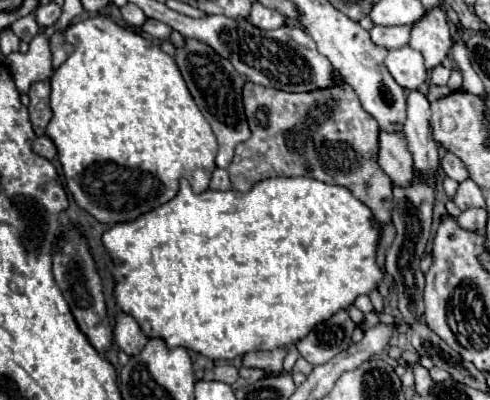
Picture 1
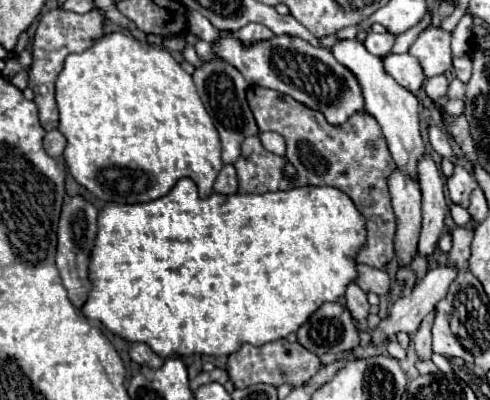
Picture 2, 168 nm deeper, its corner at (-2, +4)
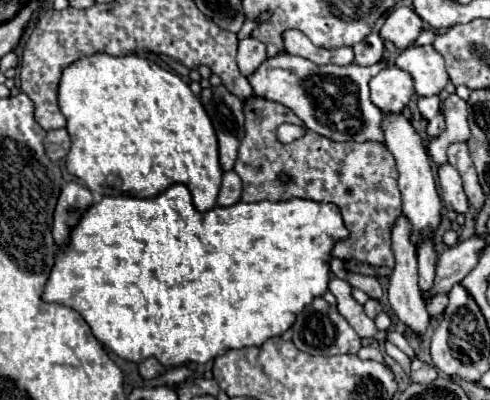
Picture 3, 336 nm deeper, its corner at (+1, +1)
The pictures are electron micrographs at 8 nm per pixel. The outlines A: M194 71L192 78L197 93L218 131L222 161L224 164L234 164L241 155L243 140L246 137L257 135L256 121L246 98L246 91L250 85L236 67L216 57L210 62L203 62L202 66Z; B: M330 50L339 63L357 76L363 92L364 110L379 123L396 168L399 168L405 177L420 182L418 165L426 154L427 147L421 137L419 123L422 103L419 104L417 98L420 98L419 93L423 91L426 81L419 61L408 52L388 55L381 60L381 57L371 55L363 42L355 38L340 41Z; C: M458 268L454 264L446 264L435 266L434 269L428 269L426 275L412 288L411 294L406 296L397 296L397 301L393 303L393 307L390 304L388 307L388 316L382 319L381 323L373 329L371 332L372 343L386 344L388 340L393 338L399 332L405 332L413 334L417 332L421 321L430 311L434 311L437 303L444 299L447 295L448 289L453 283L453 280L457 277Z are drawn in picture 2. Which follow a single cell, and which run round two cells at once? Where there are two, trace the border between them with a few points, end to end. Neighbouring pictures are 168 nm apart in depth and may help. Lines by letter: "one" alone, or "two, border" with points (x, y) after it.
A: one
B: two, border (384, 60), (383, 69), (400, 86), (418, 95)
C: one

